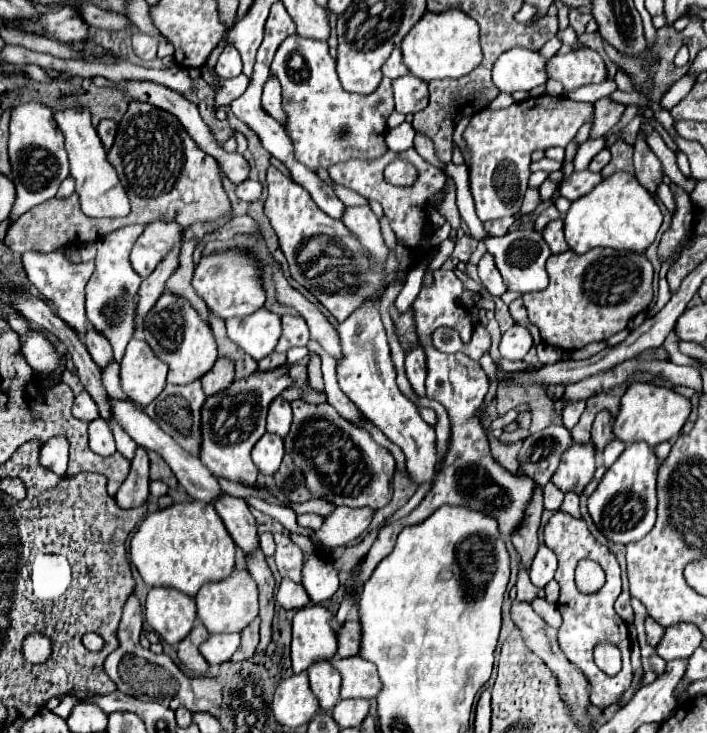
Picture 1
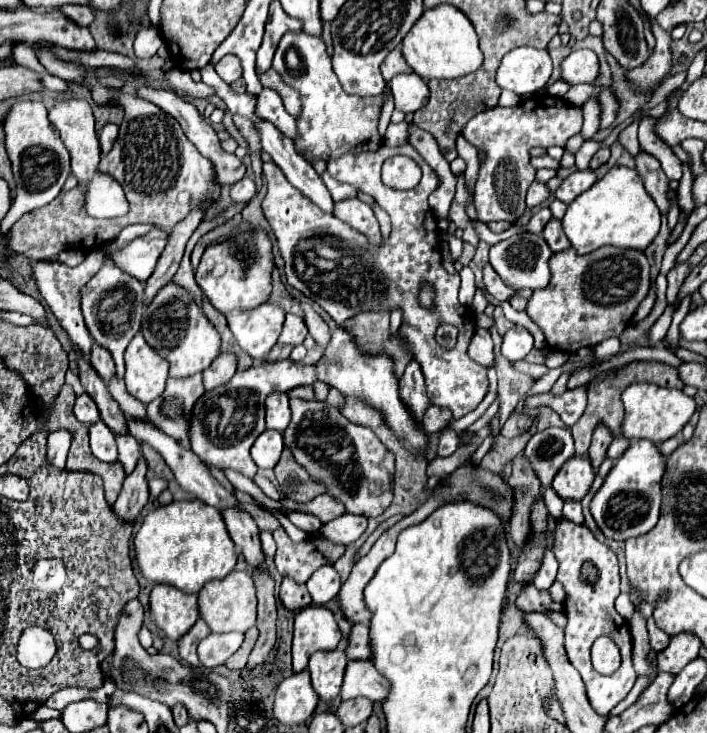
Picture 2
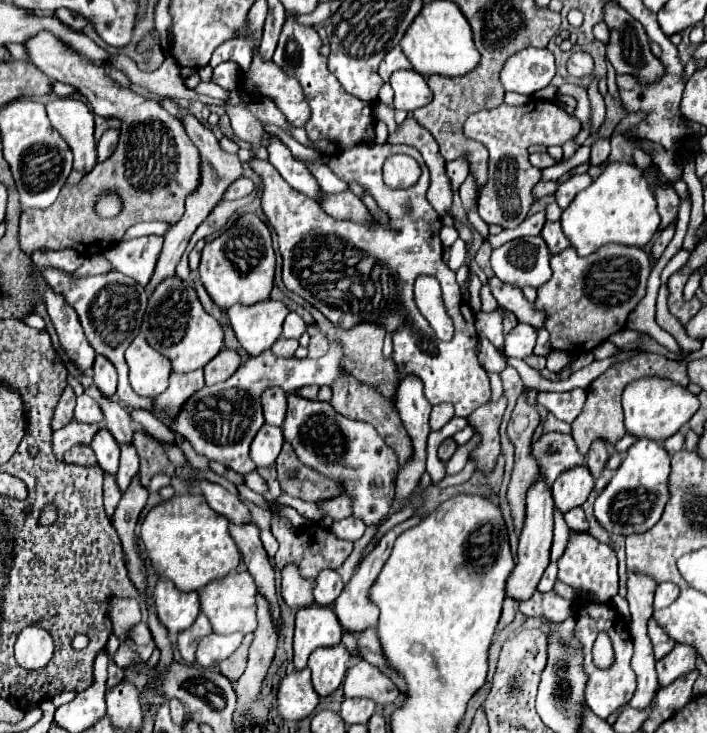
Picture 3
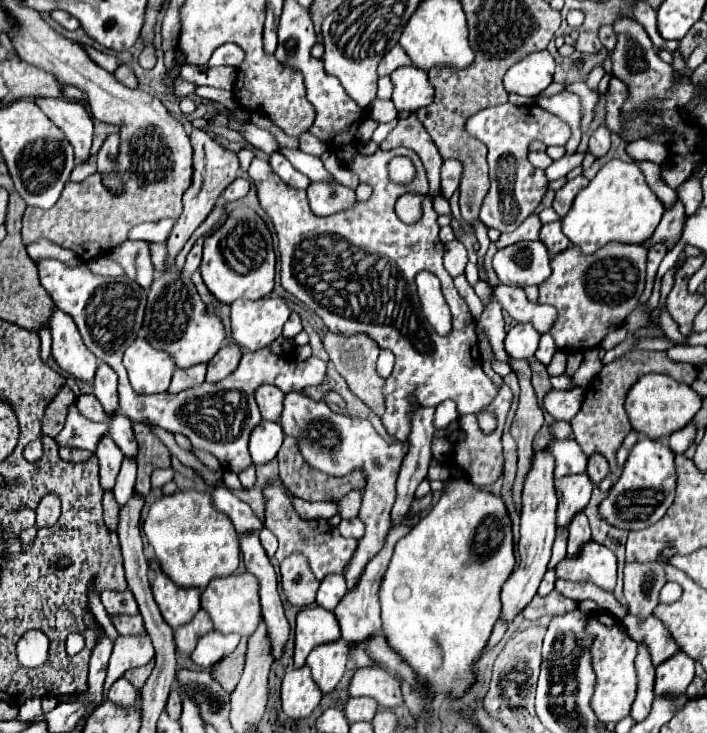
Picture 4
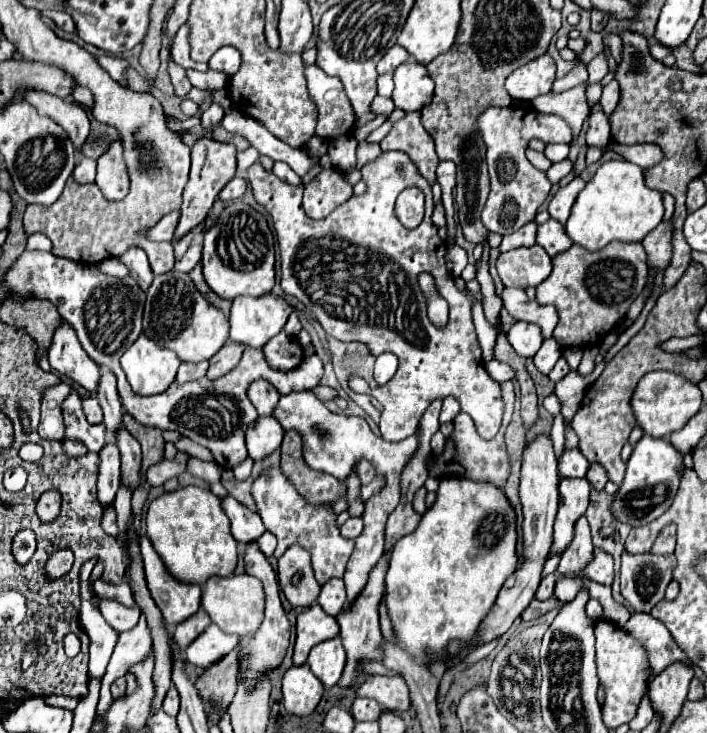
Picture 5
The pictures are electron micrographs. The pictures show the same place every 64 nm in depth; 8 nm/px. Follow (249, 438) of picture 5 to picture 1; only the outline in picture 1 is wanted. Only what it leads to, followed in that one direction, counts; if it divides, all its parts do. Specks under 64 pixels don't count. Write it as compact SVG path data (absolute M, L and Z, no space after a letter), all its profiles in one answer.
M264 434L260 442L252 448L252 460L260 470L260 474L274 476L276 470L280 468L282 458L284 458L284 444L280 436Z

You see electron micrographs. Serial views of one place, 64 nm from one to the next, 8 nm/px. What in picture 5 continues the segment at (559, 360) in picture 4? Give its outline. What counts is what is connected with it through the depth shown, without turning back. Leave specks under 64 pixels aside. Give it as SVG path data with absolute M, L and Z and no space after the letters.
M560 356L558 358L558 362L556 362L556 366L550 370L550 374L548 374L548 378L552 380L552 382L556 382L556 380L560 380L560 378L564 378L566 374L570 372L570 368L568 368L568 364L566 364L566 360L564 360L564 356Z

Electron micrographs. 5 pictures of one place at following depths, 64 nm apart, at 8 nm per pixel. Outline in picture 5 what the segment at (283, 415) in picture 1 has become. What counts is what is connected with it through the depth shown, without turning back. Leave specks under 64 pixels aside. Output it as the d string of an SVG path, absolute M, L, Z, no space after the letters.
M258 380L258 382L250 384L248 398L252 400L252 404L256 406L260 416L272 416L272 410L276 408L276 402L280 400L280 394L270 382Z

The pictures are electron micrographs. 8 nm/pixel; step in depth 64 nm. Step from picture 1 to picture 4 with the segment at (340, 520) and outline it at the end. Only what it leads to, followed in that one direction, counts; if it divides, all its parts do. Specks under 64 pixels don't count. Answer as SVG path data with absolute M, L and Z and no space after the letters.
M352 518L352 520L342 520L338 524L338 532L344 536L344 538L354 538L354 540L360 540L364 536L364 522L360 518Z

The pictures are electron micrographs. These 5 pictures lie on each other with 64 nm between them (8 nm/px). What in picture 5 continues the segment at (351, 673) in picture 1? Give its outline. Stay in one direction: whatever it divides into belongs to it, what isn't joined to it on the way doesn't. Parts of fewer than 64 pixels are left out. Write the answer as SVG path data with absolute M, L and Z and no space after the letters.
M370 674L358 688L358 696L374 698L386 710L410 710L408 686L402 678Z

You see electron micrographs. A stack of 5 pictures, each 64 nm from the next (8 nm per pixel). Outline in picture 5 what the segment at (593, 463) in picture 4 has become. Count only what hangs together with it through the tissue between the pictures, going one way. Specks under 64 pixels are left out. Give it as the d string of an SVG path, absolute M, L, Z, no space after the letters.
M594 462L594 464L590 464L590 468L588 468L586 480L592 484L594 490L602 490L604 484L608 482L608 474L604 474L604 466L596 466L596 462Z

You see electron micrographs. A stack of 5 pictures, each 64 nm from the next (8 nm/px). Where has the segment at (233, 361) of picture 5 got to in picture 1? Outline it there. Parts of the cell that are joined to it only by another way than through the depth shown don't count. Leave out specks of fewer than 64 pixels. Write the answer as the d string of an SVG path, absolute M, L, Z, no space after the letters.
M218 358L216 364L208 374L204 374L202 390L206 396L218 394L220 390L226 390L234 382L234 364L228 358Z

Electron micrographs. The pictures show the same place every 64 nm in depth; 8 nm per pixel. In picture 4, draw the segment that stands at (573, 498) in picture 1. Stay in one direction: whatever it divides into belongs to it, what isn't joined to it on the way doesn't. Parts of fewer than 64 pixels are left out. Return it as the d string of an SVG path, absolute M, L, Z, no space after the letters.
M576 514L576 518L572 518L570 526L570 538L568 538L568 556L578 554L578 550L582 548L584 542L590 540L590 526L588 526L588 518L585 514Z

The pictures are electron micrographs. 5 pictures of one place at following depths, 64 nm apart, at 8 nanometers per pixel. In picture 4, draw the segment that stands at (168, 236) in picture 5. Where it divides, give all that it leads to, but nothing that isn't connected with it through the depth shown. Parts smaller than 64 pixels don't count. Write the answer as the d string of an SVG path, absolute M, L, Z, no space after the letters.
M166 218L166 220L160 220L160 222L138 224L129 231L128 238L130 240L146 240L151 243L163 243L172 230L172 224L174 224L172 218Z

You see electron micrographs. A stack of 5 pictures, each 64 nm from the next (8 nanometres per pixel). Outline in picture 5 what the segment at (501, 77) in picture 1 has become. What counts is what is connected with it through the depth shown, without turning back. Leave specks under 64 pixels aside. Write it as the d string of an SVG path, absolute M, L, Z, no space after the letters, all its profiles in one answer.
M548 54L534 58L534 62L526 62L506 80L506 90L512 98L518 100L534 100L540 94L548 94L554 82L556 64Z

